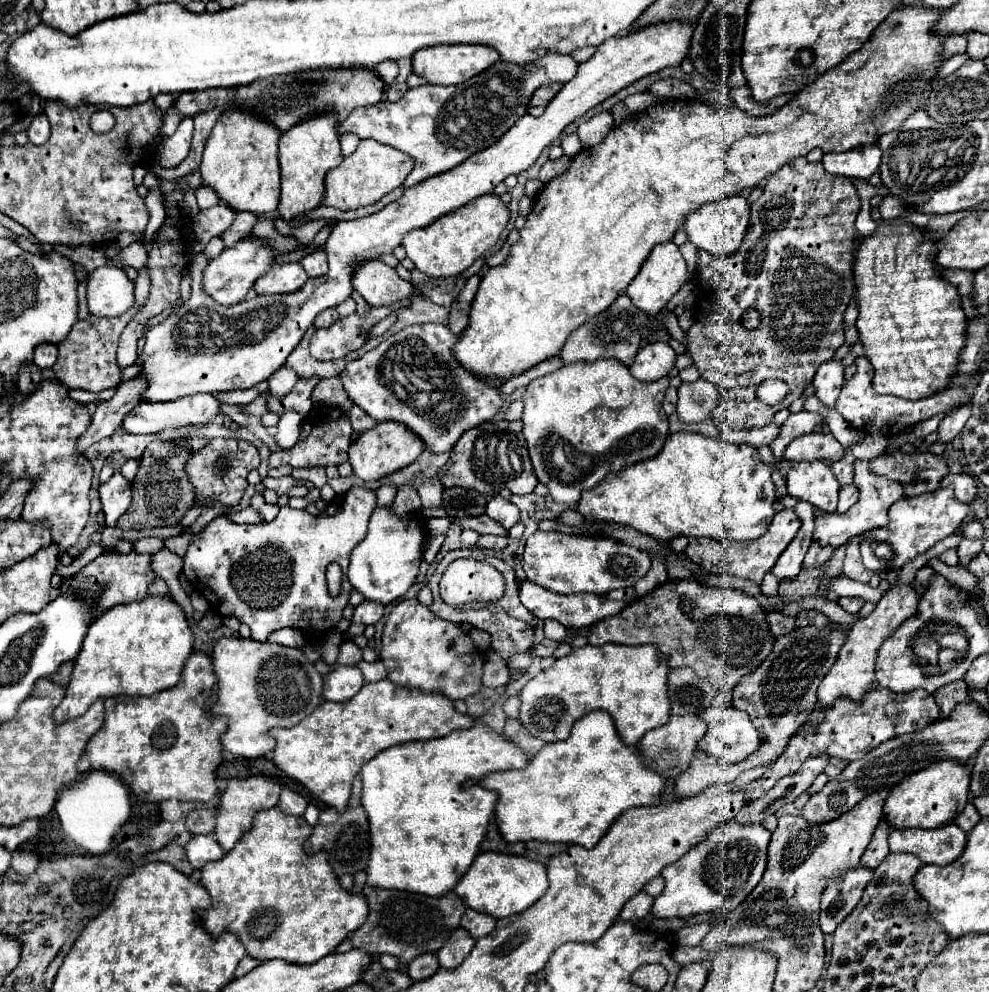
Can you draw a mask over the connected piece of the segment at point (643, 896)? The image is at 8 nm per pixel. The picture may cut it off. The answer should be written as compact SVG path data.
M640 891L638 895L634 895L634 897L632 897L632 899L630 899L630 901L624 905L624 909L622 909L620 917L622 917L624 921L642 919L642 917L646 917L646 915L650 913L652 903L654 903L654 897L650 897L648 893Z

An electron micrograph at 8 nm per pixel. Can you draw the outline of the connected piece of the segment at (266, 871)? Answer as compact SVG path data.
M278 807L266 809L254 817L254 829L242 837L242 841L216 863L208 863L202 869L202 885L212 897L212 905L200 911L198 917L204 921L204 929L218 937L230 931L240 937L246 953L254 959L282 959L292 965L312 965L324 955L336 951L336 947L366 921L366 899L362 895L352 895L338 885L326 853L306 855L304 841L310 837L312 827L304 817L284 815Z

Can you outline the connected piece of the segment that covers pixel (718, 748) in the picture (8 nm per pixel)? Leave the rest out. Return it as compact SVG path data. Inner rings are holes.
M708 707L700 713L700 719L708 727L700 741L700 751L706 755L738 763L762 743L750 717L734 707Z

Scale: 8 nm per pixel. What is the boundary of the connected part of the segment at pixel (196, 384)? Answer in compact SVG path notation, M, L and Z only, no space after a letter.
M676 19L660 21L604 41L586 63L580 63L574 79L560 89L540 117L526 113L494 145L482 153L474 153L474 157L462 161L462 165L450 169L450 173L428 177L420 185L406 189L398 201L386 205L378 213L362 219L338 221L330 239L326 241L330 271L322 277L308 279L306 285L294 293L256 297L254 301L242 301L230 307L218 305L212 301L212 297L202 293L200 283L208 257L198 253L190 267L190 299L178 303L162 323L148 327L144 333L144 347L136 359L136 363L140 363L138 377L146 379L146 391L140 395L140 401L176 401L194 393L250 389L260 381L266 381L286 363L286 357L298 345L314 317L324 309L340 305L340 301L352 295L354 287L350 277L354 263L378 259L382 253L392 253L408 231L430 225L438 217L452 213L482 193L492 193L494 187L508 175L518 175L532 167L542 149L548 147L574 119L630 83L666 67L680 65L688 55L694 25L696 23L692 21Z

